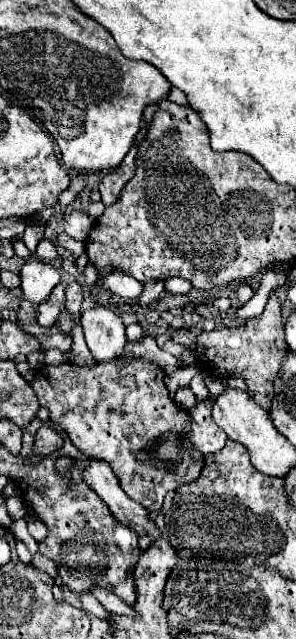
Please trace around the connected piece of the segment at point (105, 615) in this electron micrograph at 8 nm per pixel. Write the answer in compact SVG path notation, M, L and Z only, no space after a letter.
M84 594L84 596L80 596L80 600L82 600L82 606L84 606L86 612L90 612L90 614L94 614L94 616L98 616L98 618L110 622L112 612L106 610L106 608L104 608L104 606L102 606L102 604L92 596L92 594Z

